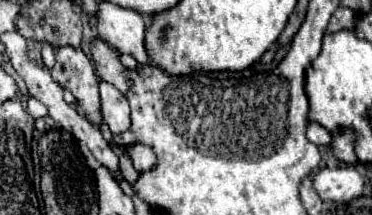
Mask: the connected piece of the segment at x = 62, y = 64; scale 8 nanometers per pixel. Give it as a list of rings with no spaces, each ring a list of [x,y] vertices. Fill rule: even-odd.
[[[58,48],[56,50],[56,64],[50,70],[52,78],[68,88],[82,114],[88,122],[96,128],[102,126],[102,110],[100,110],[100,94],[98,94],[98,78],[86,54],[80,48]]]

